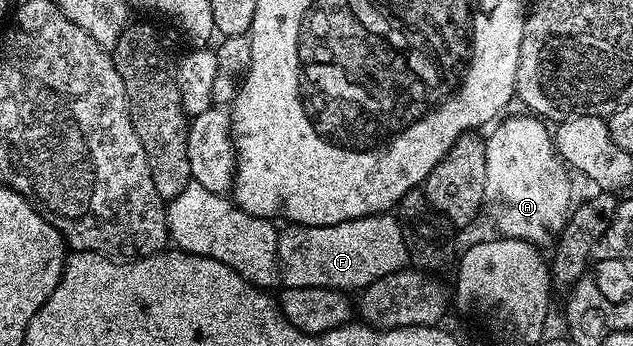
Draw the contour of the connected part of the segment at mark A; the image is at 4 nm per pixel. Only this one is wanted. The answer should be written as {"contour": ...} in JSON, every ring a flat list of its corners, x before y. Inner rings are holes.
{"contour":[[528,112,519,113,513,118,505,117,497,121,491,127,492,135,484,138,484,196,489,203,500,202,493,208,492,214,496,217,497,228,500,229,497,231,503,237,526,240,544,248,548,241,549,245,559,235,573,209,572,182,568,179,570,170,556,150,553,131,539,117]]}

